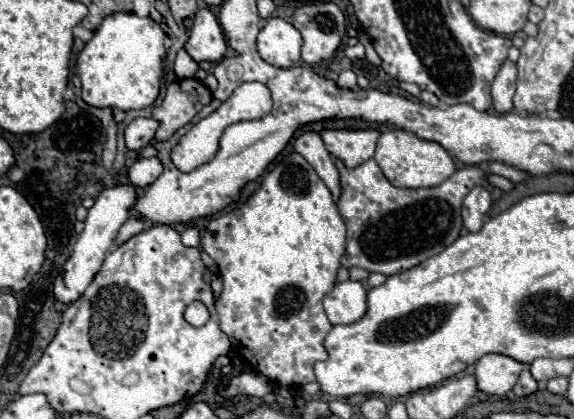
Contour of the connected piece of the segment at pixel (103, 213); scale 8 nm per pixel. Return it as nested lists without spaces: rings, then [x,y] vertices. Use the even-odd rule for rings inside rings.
[[[130,183],[128,185],[114,185],[114,187],[100,191],[100,195],[96,197],[96,203],[92,205],[92,209],[88,211],[88,217],[84,221],[86,227],[80,233],[80,237],[74,245],[74,251],[64,265],[64,273],[58,275],[54,281],[54,297],[58,301],[68,305],[84,293],[84,289],[90,285],[90,281],[98,273],[106,253],[114,247],[116,237],[118,237],[118,229],[128,221],[134,203],[136,203],[136,187]]]

